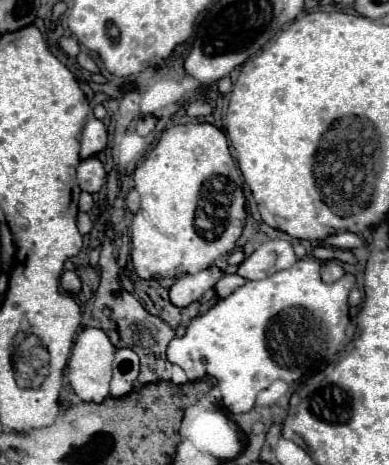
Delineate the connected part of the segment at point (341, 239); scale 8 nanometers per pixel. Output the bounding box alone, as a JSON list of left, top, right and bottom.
[325,233,363,251]

